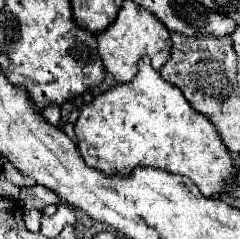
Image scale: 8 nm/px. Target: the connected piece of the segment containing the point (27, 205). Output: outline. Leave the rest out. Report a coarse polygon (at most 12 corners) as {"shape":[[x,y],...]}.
{"shape":[[45,186],[21,188],[19,202],[27,212],[43,202],[59,202]]}

